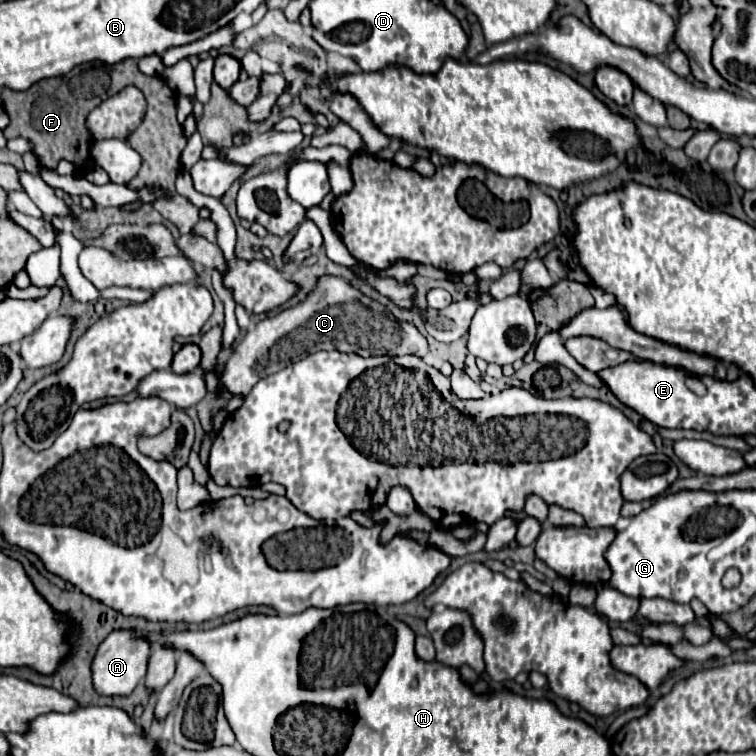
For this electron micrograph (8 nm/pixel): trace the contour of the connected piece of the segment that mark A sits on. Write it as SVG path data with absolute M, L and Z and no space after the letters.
M115 629L99 647L93 661L93 685L101 695L129 695L147 673L151 641L137 629Z

